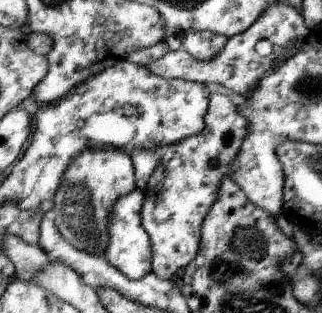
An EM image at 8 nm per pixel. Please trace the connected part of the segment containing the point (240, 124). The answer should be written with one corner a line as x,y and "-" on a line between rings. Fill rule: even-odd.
211,92
211,104
208,106
207,116
204,117
204,128
201,134
185,138
183,142
176,145
169,144
162,150
159,168
152,174
148,182
148,189
145,190
145,200
143,206
144,229
152,239
152,270
151,274
169,280
179,269
184,269
192,260
197,258
197,253
201,246
201,224
209,208
215,204
221,180
225,176
230,176
231,160
239,154
241,143
249,134
249,120
245,118
234,104
231,97
221,92

